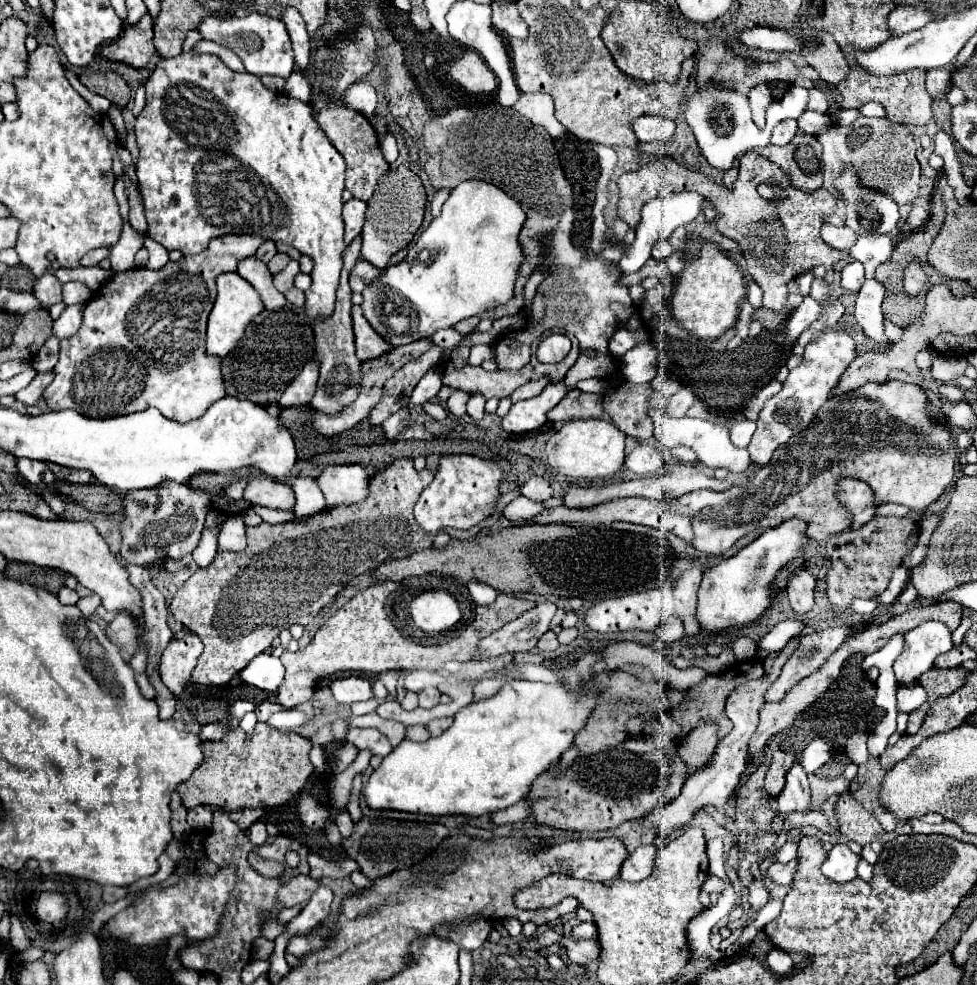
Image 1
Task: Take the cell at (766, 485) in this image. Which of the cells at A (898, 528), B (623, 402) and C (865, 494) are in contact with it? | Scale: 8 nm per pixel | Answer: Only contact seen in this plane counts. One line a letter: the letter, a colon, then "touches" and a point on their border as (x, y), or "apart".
A: touches (837, 533)
B: apart
C: touches (843, 504)

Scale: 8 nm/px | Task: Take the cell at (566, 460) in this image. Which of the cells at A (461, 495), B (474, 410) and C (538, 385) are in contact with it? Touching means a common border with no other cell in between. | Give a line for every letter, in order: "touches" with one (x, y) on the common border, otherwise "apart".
A: apart
B: apart
C: apart

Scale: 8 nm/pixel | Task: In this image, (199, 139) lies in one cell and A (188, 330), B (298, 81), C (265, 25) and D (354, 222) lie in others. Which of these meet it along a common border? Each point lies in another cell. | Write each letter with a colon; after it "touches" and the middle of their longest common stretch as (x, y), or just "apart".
A: touches (224, 235)
B: touches (295, 98)
C: touches (253, 74)
D: touches (343, 224)

